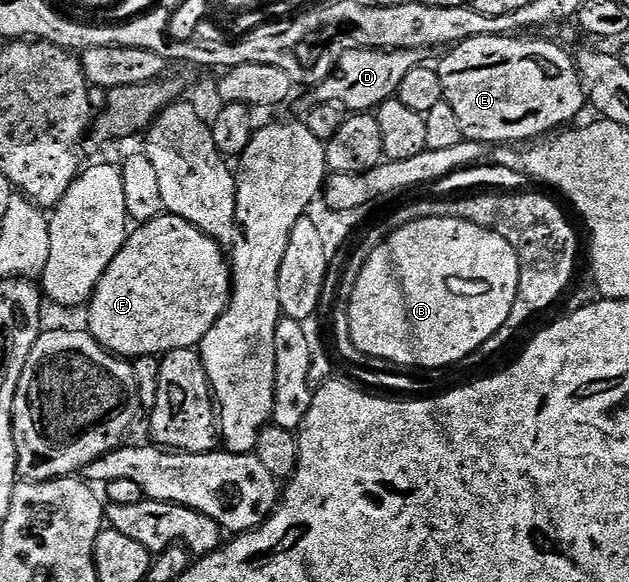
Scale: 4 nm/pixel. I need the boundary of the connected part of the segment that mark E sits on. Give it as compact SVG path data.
M514 34L468 38L453 45L442 64L437 65L438 77L442 83L442 98L452 106L465 139L487 146L530 142L566 126L561 124L576 119L581 114L582 107L587 107L588 97L582 87L582 77L578 75L578 65L573 55L569 56L560 45L553 44L550 40L518 39L522 38Z

